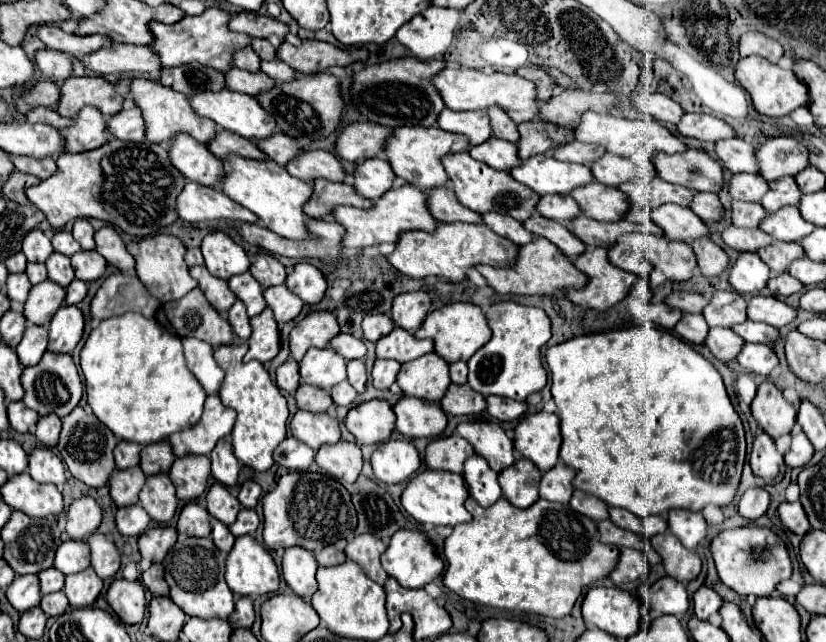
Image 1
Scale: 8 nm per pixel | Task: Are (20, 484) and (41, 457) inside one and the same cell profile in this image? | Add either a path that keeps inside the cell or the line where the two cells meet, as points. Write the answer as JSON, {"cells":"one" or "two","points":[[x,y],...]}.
{"cells":"two","points":[[26,472],[29,472],[29,475],[31,475],[31,477],[35,481],[37,481],[37,483],[52,483],[58,487],[61,487]]}

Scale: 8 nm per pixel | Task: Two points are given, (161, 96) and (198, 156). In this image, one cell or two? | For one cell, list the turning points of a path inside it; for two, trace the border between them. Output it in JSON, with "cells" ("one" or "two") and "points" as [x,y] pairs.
{"cells":"two","points":[[166,144],[173,135],[181,133],[186,133],[202,144],[206,144]]}

